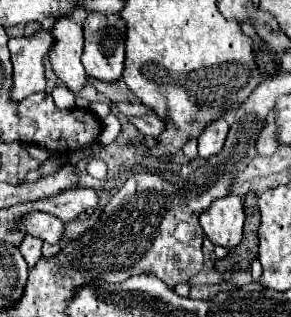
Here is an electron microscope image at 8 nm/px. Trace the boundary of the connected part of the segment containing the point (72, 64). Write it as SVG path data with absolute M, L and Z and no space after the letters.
M58 18L54 24L54 36L58 42L50 52L50 62L56 76L72 90L78 92L86 86L88 76L82 66L82 50L84 50L84 36L82 26L70 18Z

